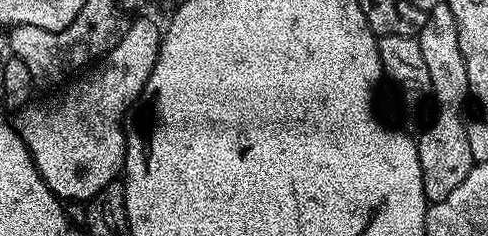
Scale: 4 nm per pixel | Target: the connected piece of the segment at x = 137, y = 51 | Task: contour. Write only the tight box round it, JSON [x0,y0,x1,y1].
[16,17,163,202]

